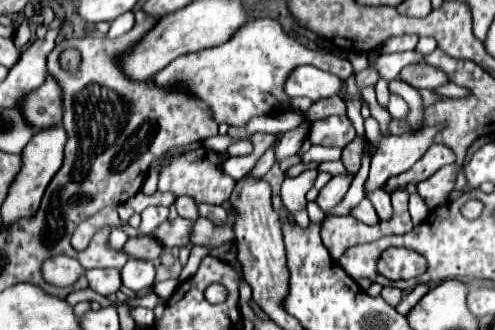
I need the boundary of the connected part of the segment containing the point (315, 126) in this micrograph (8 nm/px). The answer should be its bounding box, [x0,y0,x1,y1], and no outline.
[310,117,356,149]

